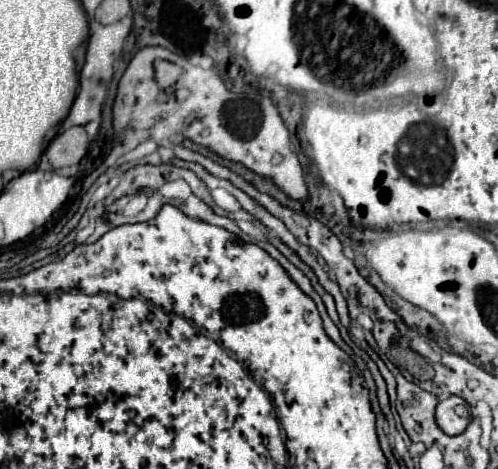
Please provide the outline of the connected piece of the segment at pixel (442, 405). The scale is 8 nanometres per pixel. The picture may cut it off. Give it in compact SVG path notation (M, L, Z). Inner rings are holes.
M448 396L436 406L436 422L450 436L464 432L464 428L470 424L470 416L470 406L460 396Z

